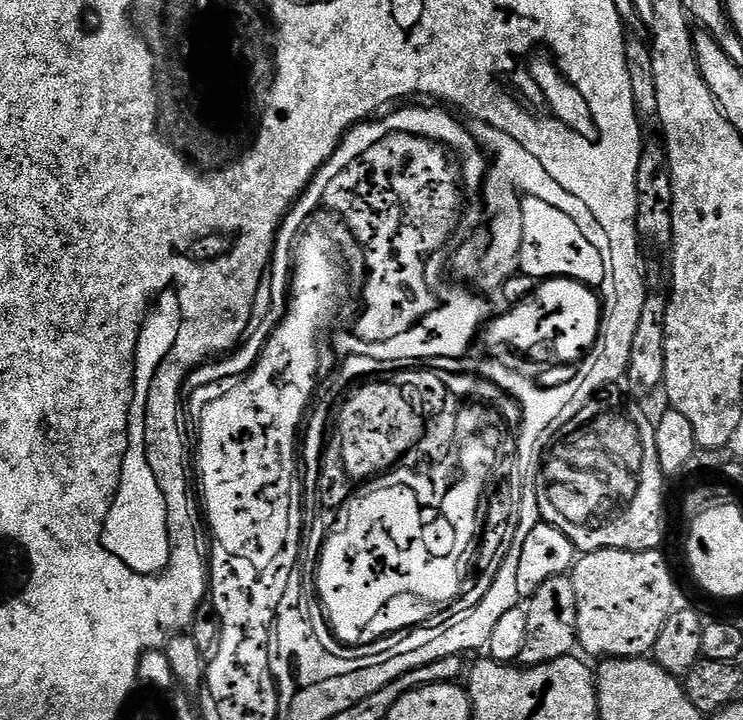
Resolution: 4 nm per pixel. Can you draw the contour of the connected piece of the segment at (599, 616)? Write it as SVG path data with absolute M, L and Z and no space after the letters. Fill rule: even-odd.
M607 548L597 552L585 552L577 559L570 575L574 594L578 622L576 639L579 647L585 648L595 658L623 658L625 656L647 657L666 626L666 618L674 610L676 584L672 581L672 572L664 561L663 551L627 552L617 548Z

